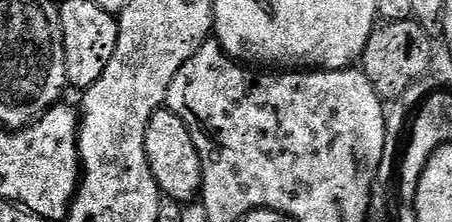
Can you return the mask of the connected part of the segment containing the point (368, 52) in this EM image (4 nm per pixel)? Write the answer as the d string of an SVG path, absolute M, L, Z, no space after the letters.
M414 19L383 22L371 29L371 36L363 48L361 67L369 82L382 96L391 102L403 96L427 72L431 64L431 40L428 29Z

